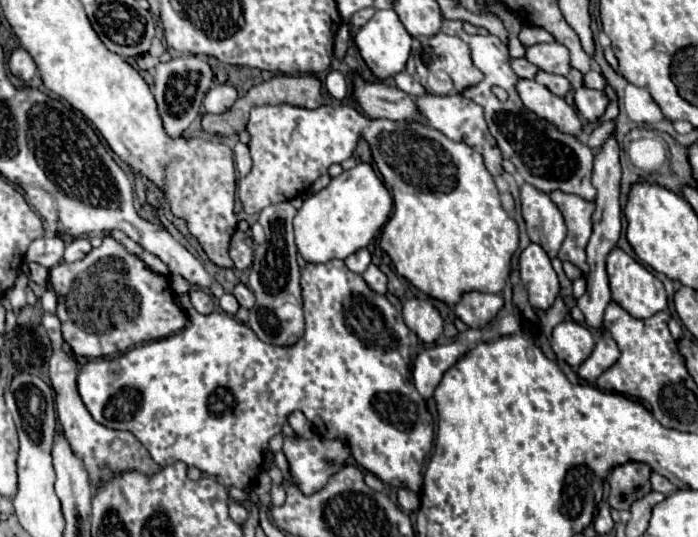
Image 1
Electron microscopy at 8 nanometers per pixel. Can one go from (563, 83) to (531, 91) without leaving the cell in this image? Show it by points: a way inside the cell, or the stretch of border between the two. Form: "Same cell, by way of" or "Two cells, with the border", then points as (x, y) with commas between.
Two cells, with the border (534, 79), (537, 82), (539, 82), (539, 84), (543, 84), (543, 86), (546, 86), (553, 94), (555, 94), (555, 96), (567, 99)

